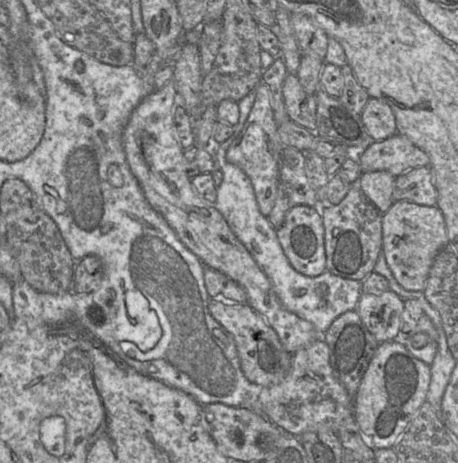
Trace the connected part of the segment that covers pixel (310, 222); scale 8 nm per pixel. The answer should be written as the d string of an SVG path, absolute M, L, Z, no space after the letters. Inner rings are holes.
M304 205L292 207L286 214L283 225L276 232L284 254L297 272L316 277L326 271L324 226L318 207Z

